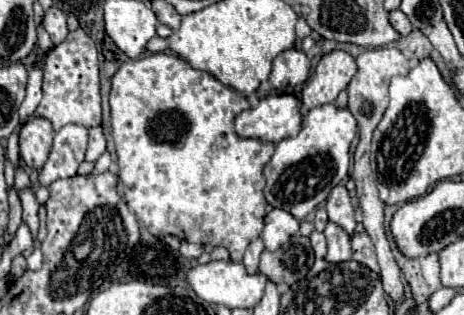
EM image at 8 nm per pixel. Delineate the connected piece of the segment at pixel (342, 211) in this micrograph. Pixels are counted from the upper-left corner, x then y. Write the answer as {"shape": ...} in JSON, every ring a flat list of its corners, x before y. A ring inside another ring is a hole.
{"shape":[[337,184,331,190,325,208,329,212,329,220,335,222,337,226,341,226,349,236,353,236,357,222,353,218,353,206,351,206,351,200,349,200,349,192,343,184]]}

